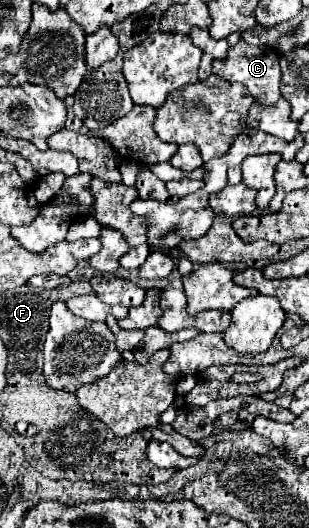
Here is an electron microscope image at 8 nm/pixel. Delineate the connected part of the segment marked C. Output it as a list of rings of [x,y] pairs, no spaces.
[[[238,41],[234,47],[230,47],[226,59],[218,59],[212,63],[212,73],[218,75],[220,79],[226,79],[226,81],[236,81],[236,83],[242,83],[250,93],[252,97],[258,101],[258,103],[276,103],[280,99],[280,53],[272,47],[250,47],[246,41]]]

